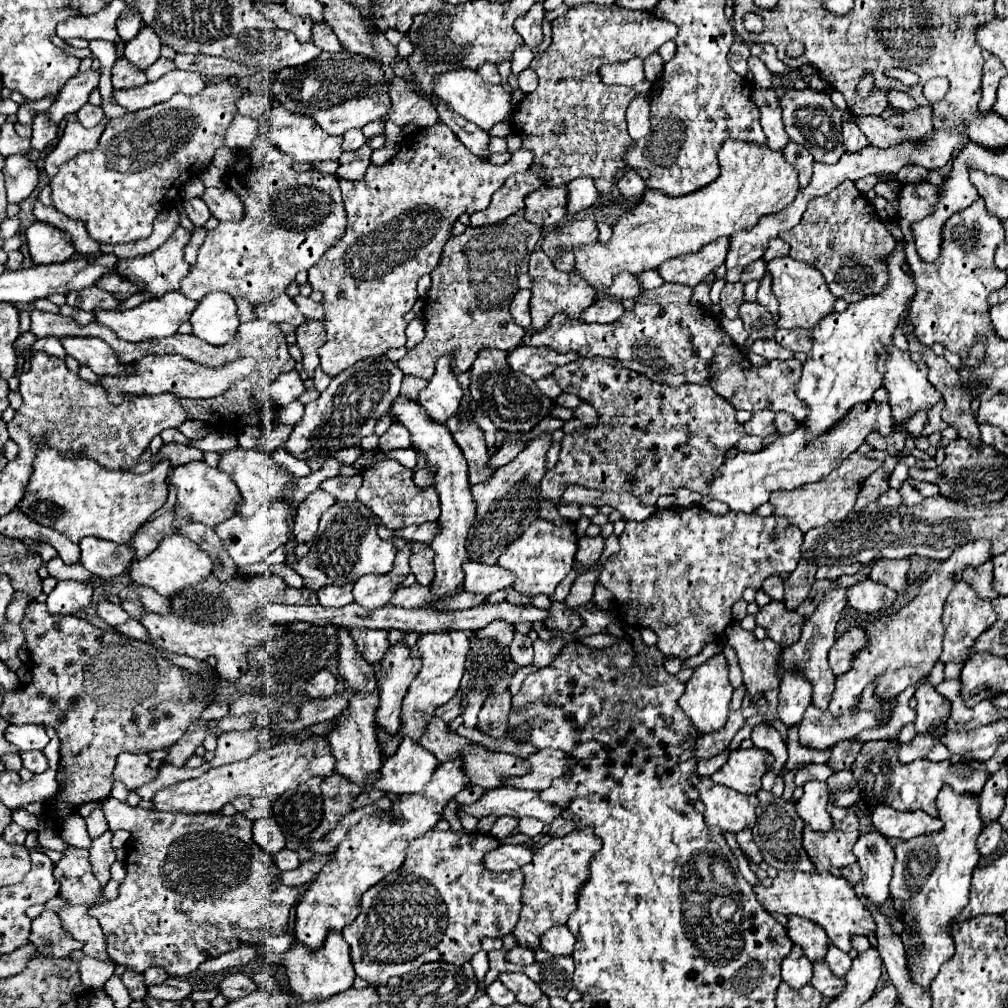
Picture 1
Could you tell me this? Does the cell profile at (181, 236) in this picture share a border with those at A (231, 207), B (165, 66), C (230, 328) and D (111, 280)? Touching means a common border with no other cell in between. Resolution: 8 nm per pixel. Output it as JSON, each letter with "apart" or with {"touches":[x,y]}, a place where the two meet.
{"A":"apart","B":"apart","C":"apart","D":{"touches":[127,279]}}

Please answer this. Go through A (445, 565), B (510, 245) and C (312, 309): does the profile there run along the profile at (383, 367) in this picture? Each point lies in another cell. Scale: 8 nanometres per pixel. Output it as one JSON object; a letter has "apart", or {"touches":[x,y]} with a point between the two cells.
{"A":{"touches":[392,403]},"B":{"touches":[399,368]},"C":"apart"}

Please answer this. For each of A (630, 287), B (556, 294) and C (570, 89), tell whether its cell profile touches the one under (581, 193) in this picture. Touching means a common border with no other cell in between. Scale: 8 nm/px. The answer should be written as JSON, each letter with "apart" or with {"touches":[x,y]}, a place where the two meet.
{"A":"apart","B":"apart","C":{"touches":[589,177]}}

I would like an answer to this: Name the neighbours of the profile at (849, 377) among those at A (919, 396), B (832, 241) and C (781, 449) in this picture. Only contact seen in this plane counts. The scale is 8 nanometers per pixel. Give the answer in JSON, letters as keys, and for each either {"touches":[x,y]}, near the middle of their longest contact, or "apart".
{"A":{"touches":[885,366]},"B":{"touches":[884,281]},"C":{"touches":[835,422]}}

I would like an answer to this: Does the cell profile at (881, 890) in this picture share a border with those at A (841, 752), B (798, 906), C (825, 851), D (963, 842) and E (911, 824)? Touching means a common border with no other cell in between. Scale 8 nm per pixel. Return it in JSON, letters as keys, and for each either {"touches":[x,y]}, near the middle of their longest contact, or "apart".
{"A":"apart","B":{"touches":[858,894]},"C":{"touches":[857,860]},"D":{"touches":[892,870]},"E":{"touches":[883,835]}}

